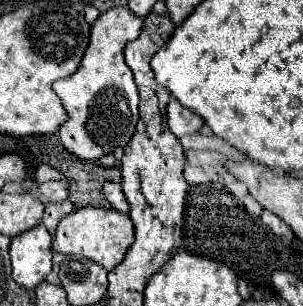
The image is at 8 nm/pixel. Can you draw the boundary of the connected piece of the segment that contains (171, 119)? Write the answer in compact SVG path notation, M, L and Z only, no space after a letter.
M171 97L167 105L167 125L175 137L183 137L183 135L197 133L205 123L193 111L187 111L183 105L179 105L175 97Z

